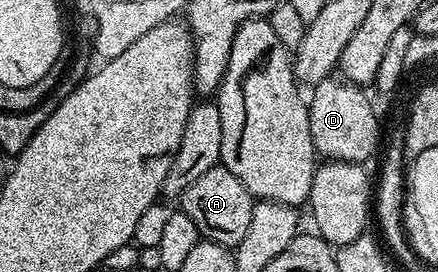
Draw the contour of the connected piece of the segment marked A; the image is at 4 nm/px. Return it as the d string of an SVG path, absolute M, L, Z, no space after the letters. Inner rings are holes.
M220 162L207 170L207 174L199 174L199 178L195 178L195 182L191 182L191 186L187 186L185 193L179 198L180 211L195 222L202 237L230 250L236 249L237 244L243 242L247 230L251 230L254 203L255 198L249 193L247 186L243 186L243 182L239 182L239 178L235 178L235 174L231 174L231 170L227 170Z

